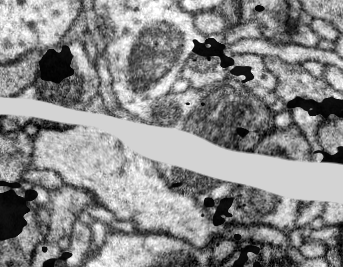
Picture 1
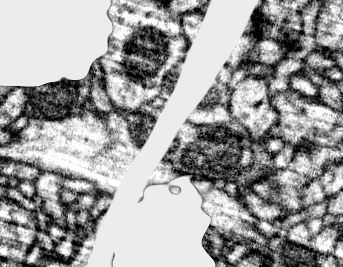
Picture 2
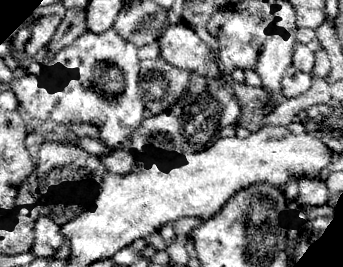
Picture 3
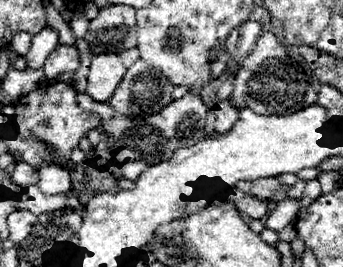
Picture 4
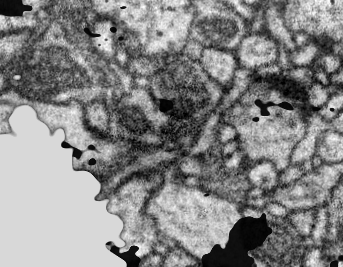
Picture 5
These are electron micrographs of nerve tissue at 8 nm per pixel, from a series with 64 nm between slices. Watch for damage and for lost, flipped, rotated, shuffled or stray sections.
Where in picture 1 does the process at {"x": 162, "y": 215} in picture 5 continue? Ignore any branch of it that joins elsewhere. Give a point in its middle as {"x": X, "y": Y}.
{"x": 104, "y": 159}

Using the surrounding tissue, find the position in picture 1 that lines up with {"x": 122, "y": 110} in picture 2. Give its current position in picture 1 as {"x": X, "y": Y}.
{"x": 136, "y": 110}

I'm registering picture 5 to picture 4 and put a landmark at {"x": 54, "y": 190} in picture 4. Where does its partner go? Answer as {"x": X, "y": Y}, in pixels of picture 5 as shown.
{"x": 266, "y": 184}

